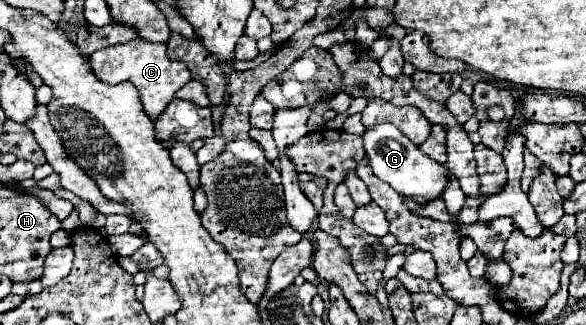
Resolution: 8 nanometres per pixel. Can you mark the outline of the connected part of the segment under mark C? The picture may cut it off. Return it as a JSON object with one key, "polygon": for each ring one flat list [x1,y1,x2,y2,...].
{"polygon":[[143,38,119,46,101,48,93,56,89,56,89,64,93,68,93,74,105,84,131,82,139,90,143,110,151,120,157,120,165,110,165,106,175,98,175,92,191,80,191,72,185,66,185,62,169,60,167,44,153,44,145,42]]}

